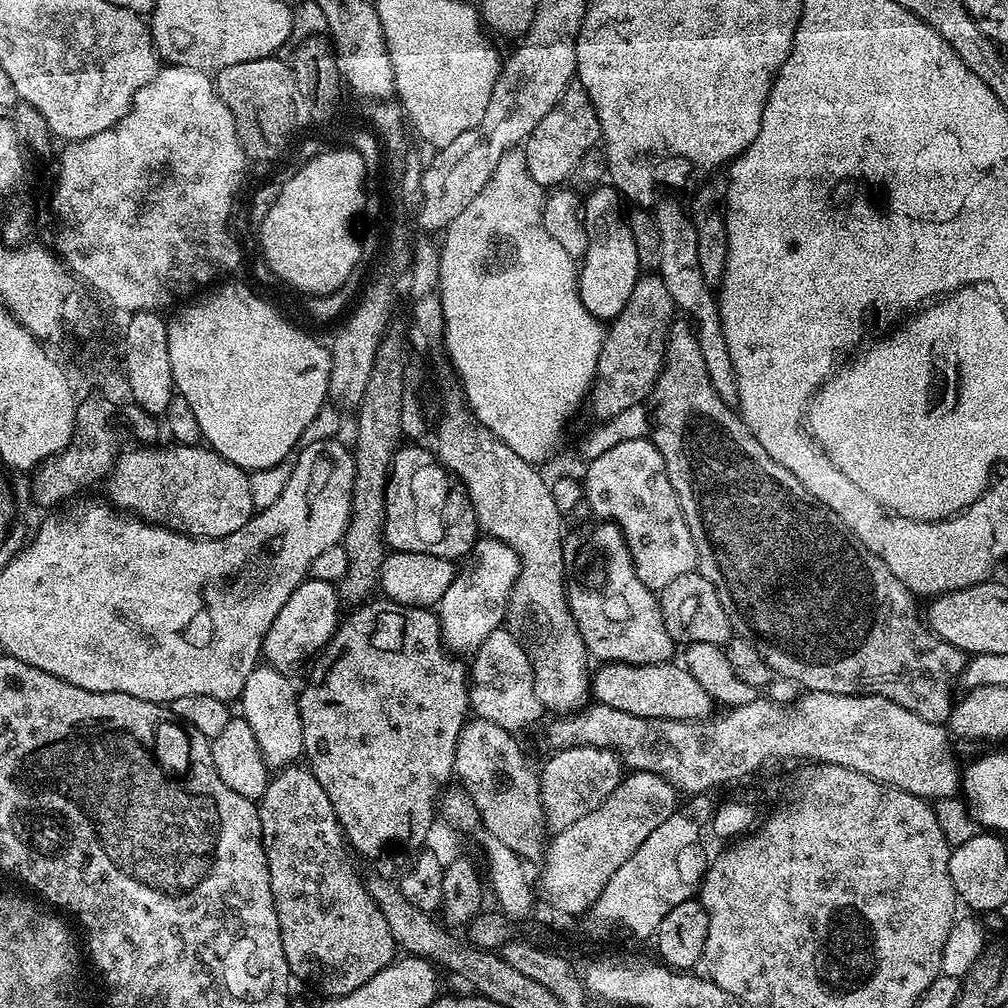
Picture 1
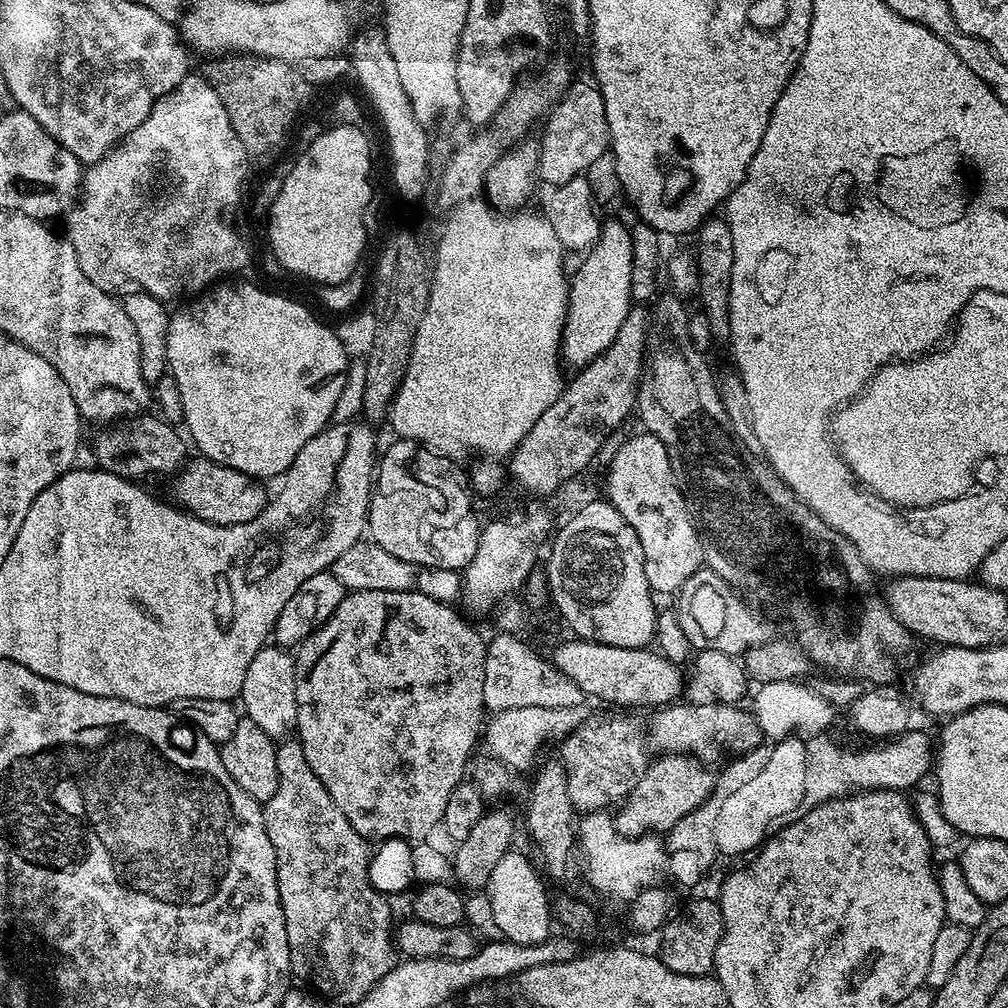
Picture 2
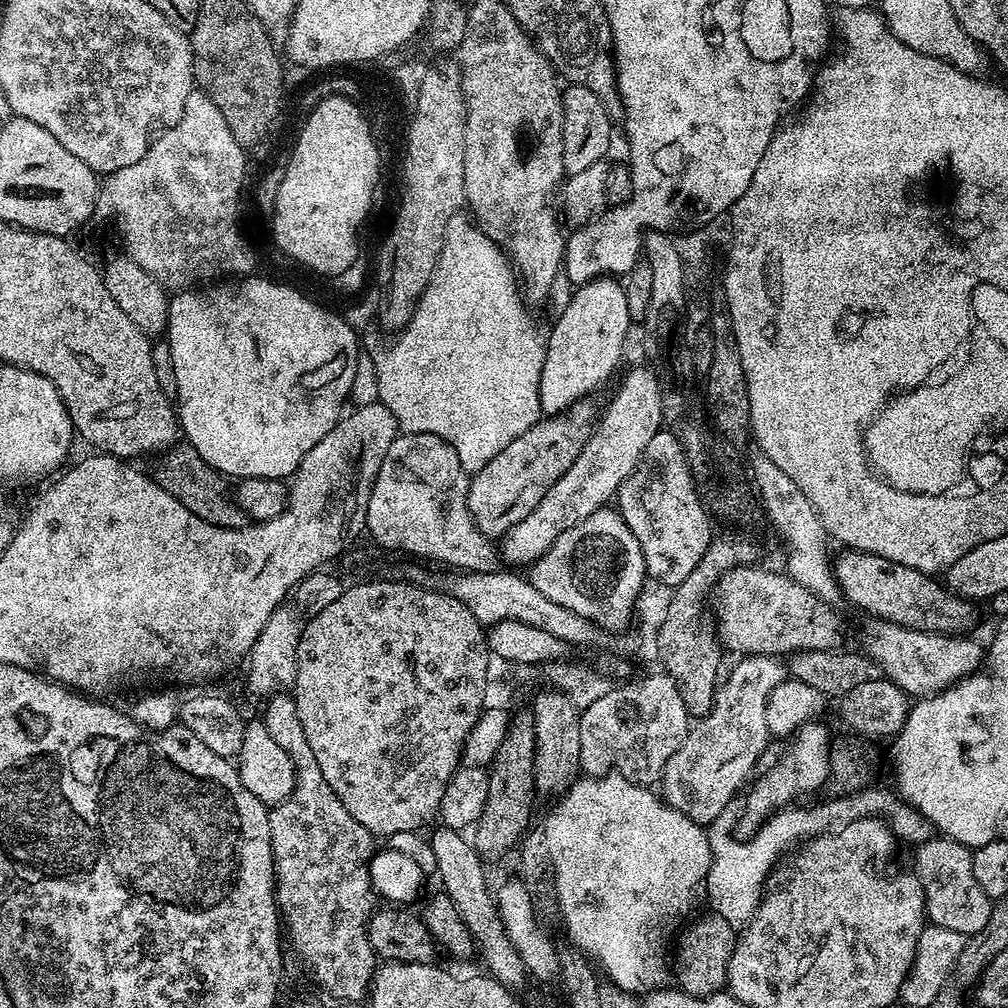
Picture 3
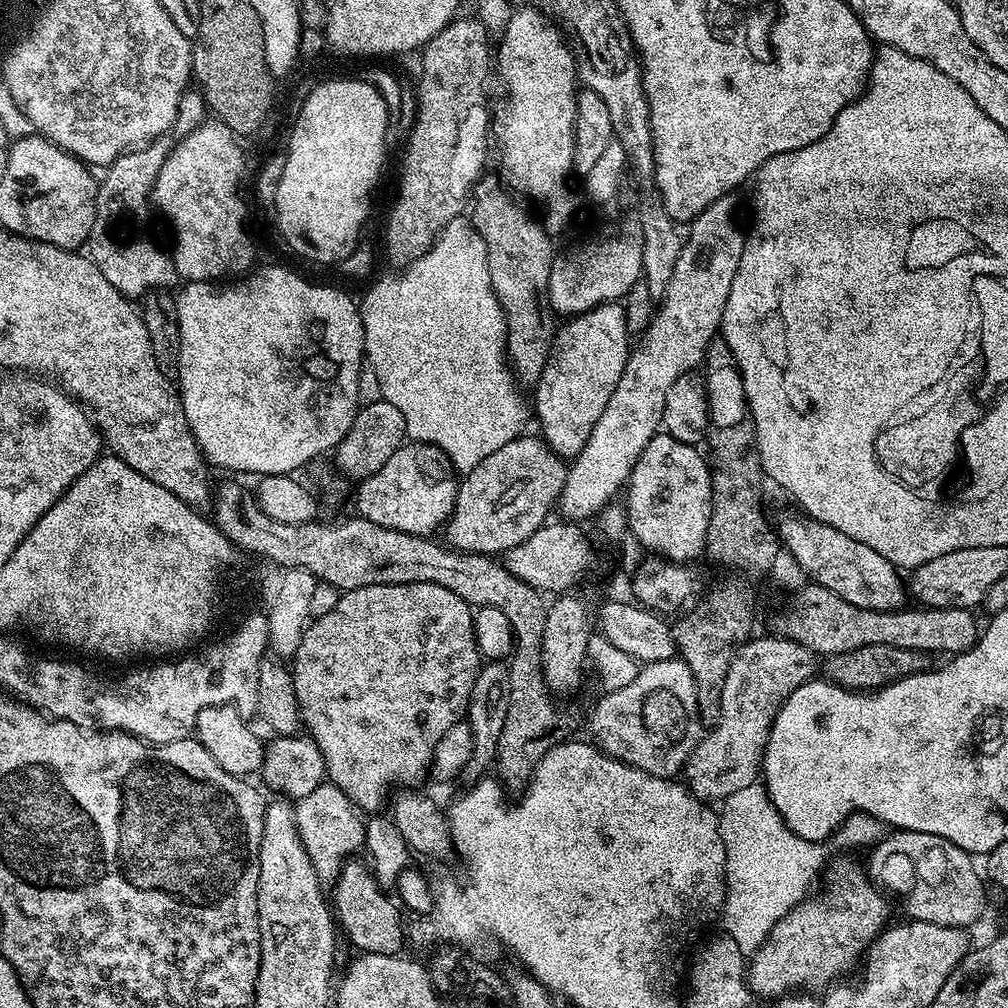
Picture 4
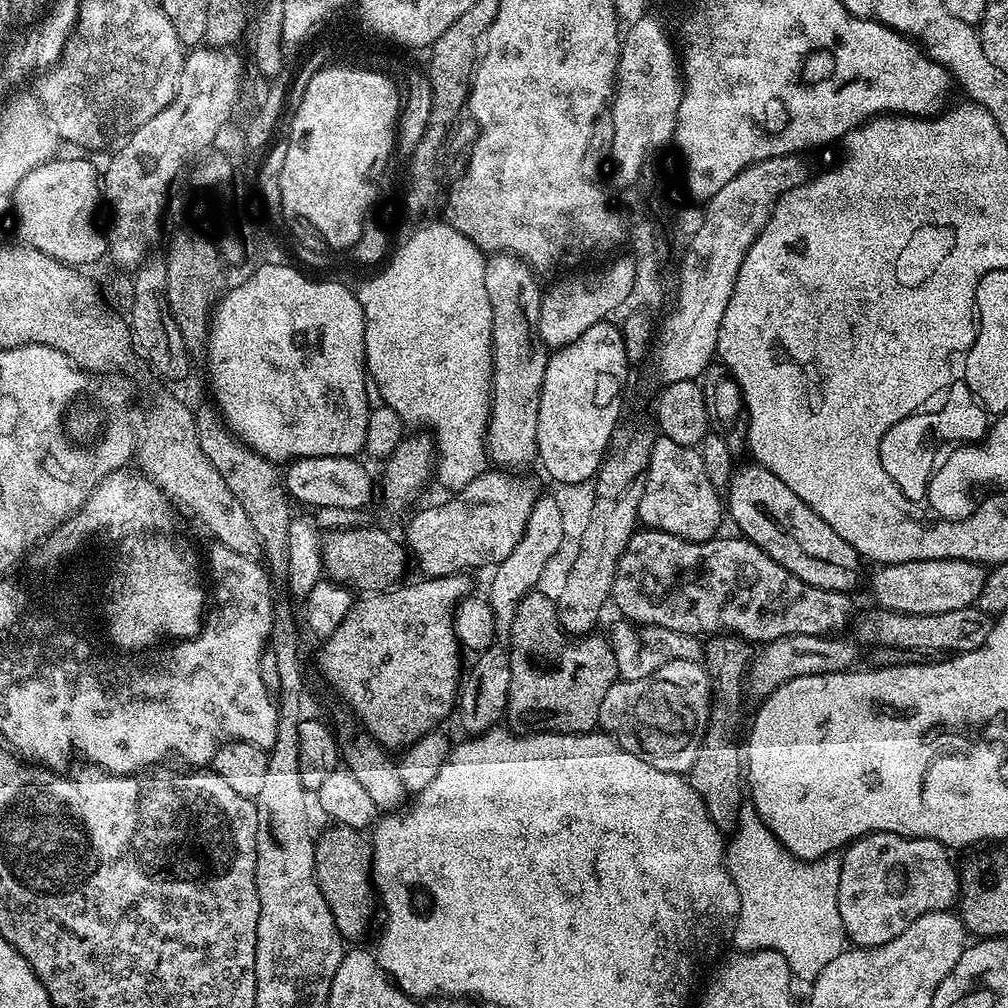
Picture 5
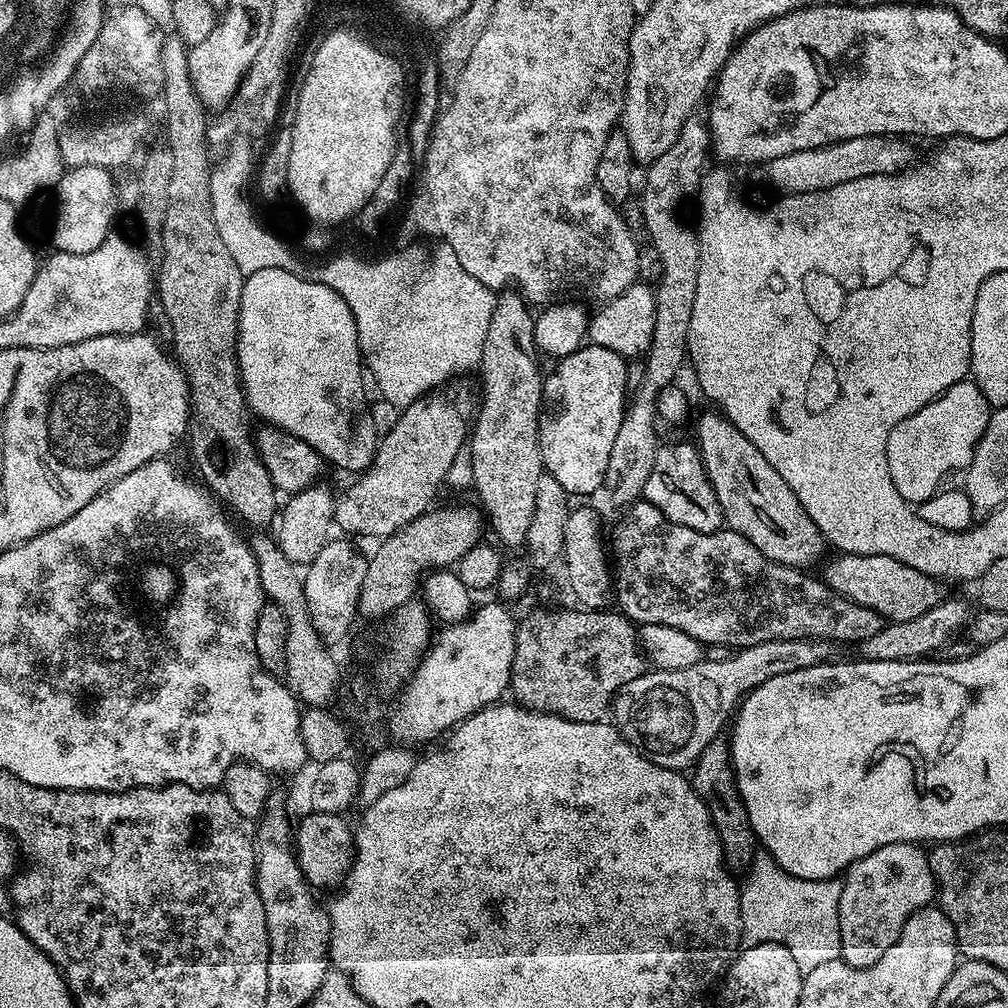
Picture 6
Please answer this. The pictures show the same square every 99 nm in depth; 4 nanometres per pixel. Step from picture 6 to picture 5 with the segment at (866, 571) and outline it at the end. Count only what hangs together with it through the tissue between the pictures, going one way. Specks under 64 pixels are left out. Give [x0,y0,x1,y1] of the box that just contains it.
[872,558,985,614]

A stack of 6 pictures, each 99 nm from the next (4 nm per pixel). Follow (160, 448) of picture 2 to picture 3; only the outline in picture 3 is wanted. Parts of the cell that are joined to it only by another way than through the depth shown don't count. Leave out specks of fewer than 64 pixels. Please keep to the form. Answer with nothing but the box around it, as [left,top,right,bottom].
[154,442,245,527]

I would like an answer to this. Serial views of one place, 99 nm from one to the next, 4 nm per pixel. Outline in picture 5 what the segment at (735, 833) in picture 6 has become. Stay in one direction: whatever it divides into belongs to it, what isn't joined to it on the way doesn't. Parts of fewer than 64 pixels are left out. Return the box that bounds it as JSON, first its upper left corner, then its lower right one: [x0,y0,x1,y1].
[686,634,754,834]

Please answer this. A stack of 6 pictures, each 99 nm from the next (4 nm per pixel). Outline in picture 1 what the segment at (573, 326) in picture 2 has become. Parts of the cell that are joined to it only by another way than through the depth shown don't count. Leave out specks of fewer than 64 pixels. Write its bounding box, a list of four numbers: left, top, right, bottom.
[578,182,642,322]

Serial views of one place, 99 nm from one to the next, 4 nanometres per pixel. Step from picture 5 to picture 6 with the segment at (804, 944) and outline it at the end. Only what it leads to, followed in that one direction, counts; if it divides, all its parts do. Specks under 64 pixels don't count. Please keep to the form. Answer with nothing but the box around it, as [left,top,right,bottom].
[740,854,840,973]

